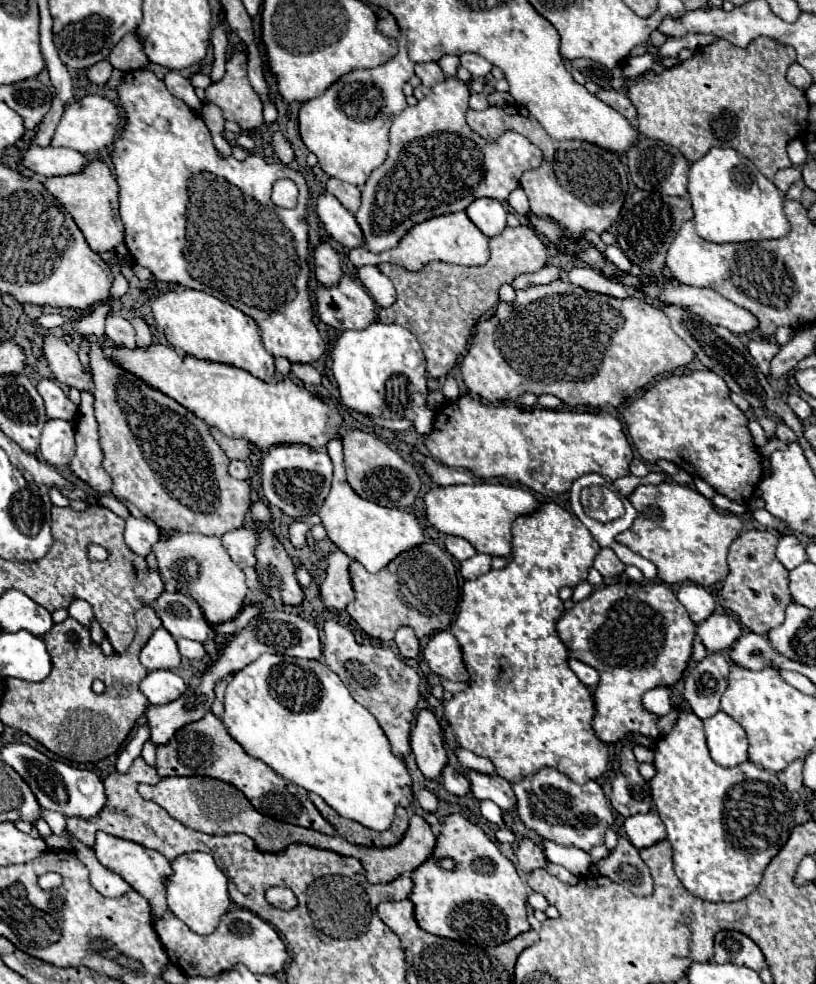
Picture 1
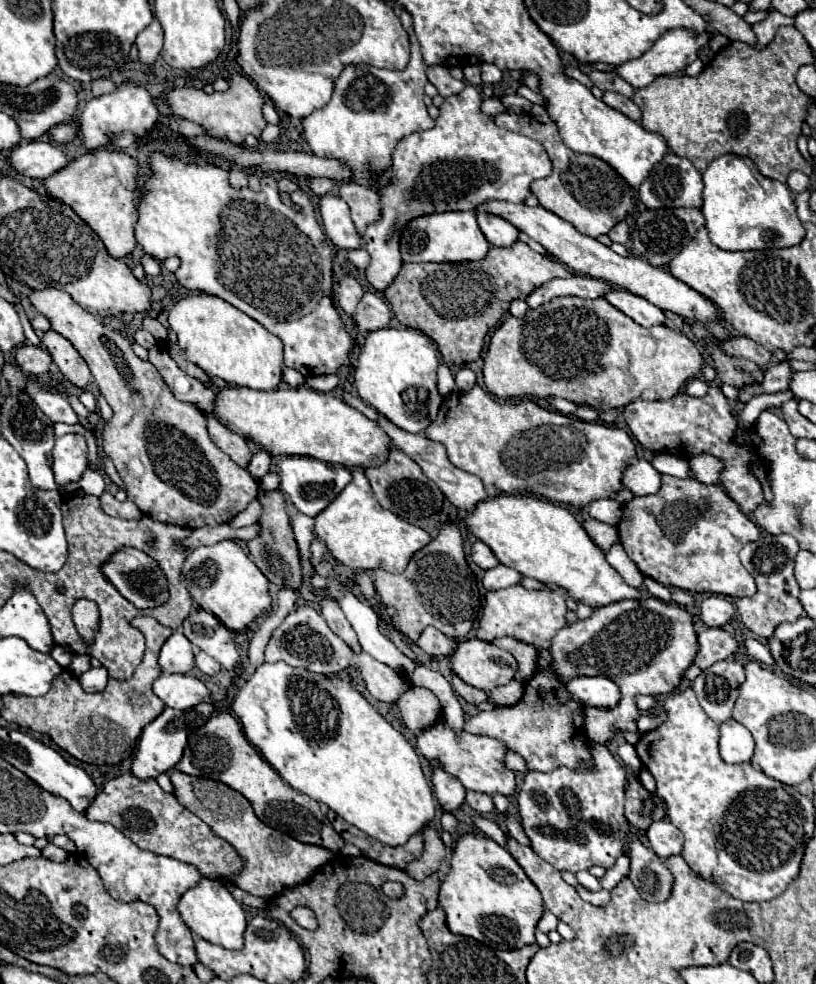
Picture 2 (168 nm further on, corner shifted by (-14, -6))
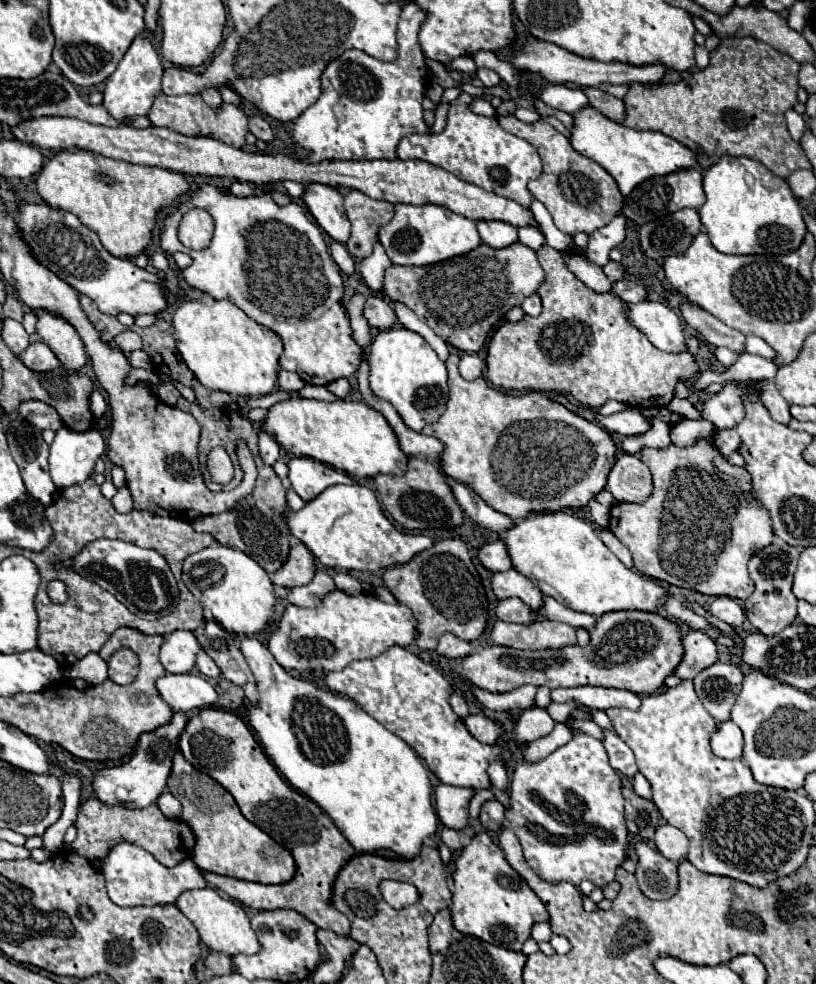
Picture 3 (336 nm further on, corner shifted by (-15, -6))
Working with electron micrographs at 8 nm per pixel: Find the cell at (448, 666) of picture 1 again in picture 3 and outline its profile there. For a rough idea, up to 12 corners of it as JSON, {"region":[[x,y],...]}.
{"region":[[657,612],[597,618],[587,646],[485,646],[463,678],[489,692],[657,692],[683,660]]}

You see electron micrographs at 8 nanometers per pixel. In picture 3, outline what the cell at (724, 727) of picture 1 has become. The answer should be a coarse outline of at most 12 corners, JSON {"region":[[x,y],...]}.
{"region":[[727,720],[711,736],[713,754],[741,758],[743,732]]}

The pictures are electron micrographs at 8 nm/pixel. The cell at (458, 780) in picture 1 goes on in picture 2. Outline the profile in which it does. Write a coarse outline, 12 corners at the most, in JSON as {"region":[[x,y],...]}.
{"region":[[468,792],[466,804],[480,814],[496,810],[492,796]]}

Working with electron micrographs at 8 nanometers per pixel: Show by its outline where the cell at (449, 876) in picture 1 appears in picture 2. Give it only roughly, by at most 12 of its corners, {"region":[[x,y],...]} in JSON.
{"region":[[462,834],[440,906],[454,934],[534,944],[538,888],[492,838]]}

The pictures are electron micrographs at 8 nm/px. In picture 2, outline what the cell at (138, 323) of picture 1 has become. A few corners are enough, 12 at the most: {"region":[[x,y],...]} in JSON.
{"region":[[164,348],[148,360],[178,400],[214,412],[214,388],[186,376]]}

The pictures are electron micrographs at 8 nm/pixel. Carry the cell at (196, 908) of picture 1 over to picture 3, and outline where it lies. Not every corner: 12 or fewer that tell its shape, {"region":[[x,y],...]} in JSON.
{"region":[[215,888],[183,892],[177,908],[223,954],[261,950],[245,910]]}

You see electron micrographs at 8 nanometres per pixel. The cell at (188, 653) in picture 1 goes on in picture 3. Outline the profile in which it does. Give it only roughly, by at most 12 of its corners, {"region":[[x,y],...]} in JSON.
{"region":[[205,650],[197,654],[197,668],[209,678],[217,678],[221,670]]}

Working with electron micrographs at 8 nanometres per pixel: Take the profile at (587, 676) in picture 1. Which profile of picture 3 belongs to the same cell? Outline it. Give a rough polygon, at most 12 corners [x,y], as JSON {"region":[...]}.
{"region":[[601,686],[557,688],[553,702],[577,708],[639,710],[641,698],[629,690]]}

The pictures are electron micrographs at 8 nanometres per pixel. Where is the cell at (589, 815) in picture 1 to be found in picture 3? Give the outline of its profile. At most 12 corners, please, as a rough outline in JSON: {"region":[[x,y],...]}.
{"region":[[575,730],[513,770],[505,816],[543,880],[615,880],[621,778]]}

